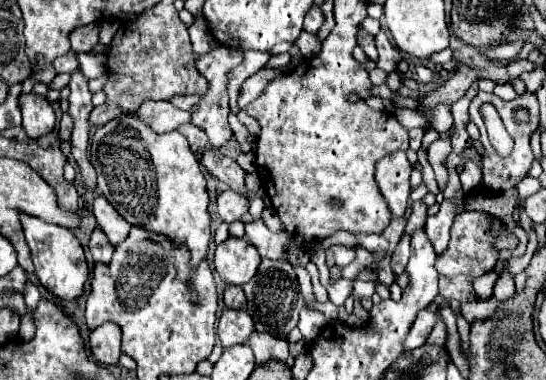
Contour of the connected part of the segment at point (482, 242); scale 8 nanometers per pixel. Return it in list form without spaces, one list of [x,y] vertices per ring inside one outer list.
[[[461,212],[459,216],[455,216],[455,222],[451,226],[451,242],[447,246],[447,250],[437,258],[437,270],[443,276],[469,276],[469,278],[479,278],[487,272],[491,272],[495,268],[499,250],[495,250],[491,246],[491,236],[489,236],[489,220],[485,216],[485,212]]]

